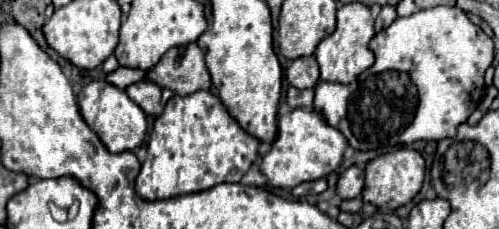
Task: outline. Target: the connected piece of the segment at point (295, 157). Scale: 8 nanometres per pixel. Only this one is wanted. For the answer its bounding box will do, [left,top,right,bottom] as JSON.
[260,109,348,189]

